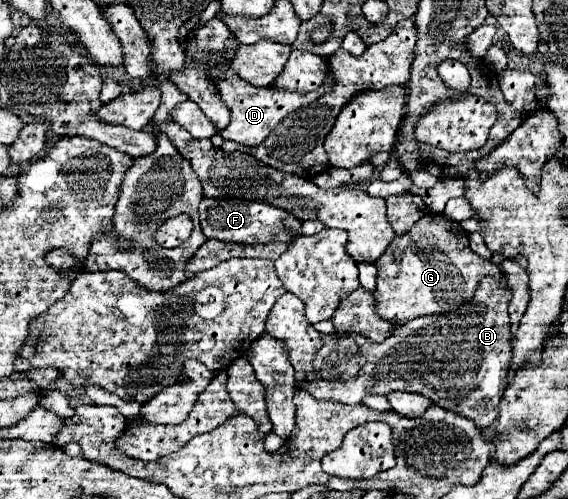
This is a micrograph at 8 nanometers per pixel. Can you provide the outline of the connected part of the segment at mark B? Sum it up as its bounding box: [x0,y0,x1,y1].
[266,278,512,430]

